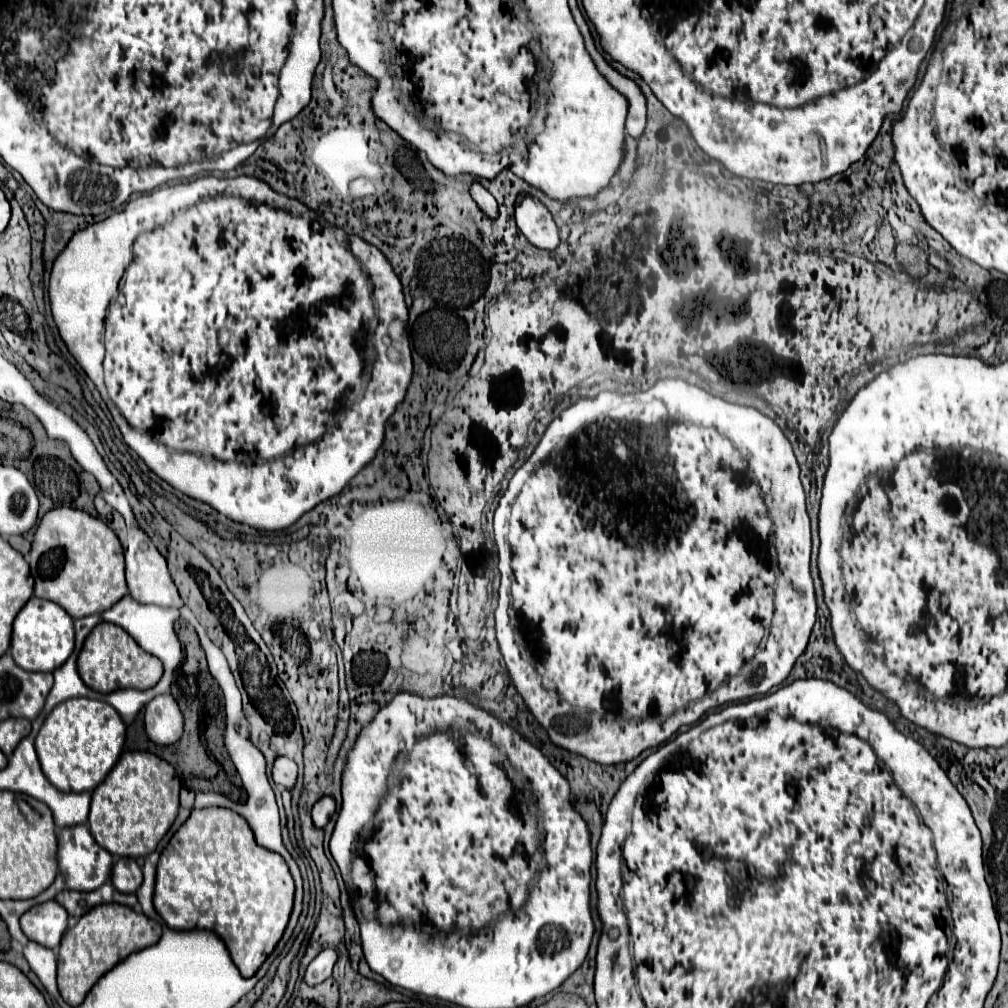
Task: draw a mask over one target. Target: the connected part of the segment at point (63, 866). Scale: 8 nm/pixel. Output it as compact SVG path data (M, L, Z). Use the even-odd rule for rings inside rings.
M80 824L80 826L64 828L58 834L58 864L60 864L60 872L66 878L66 886L70 890L90 892L94 888L100 888L110 878L114 858L110 852L106 852L102 846L96 844L96 840L90 836L88 826Z

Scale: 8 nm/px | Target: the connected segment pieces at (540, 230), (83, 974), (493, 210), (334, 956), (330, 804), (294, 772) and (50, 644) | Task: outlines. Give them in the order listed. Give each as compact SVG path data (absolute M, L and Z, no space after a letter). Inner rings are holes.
M518 196L516 226L526 240L540 250L556 250L560 244L558 228L544 204L532 196Z
M100 904L90 908L80 922L70 928L60 944L58 952L58 988L62 998L70 1006L80 1006L90 988L118 962L126 960L132 952L152 946L160 940L160 924L150 920L146 914L136 912L122 904Z
M472 184L472 198L474 198L474 202L478 204L478 208L490 218L490 220L496 220L498 218L498 204L496 204L496 200L494 200L494 196L482 186L482 184Z
M334 948L322 950L322 952L308 964L308 968L306 968L306 976L304 976L306 984L314 986L314 984L320 984L320 982L324 982L326 978L330 978L336 960L338 960L338 952L336 952Z
M322 796L322 798L314 804L314 808L312 808L314 826L324 828L334 812L336 812L336 800L334 800L334 796Z
M280 756L280 758L274 762L272 778L274 778L276 784L292 790L292 786L296 784L296 778L298 778L298 766L296 766L296 762L290 760L290 758Z
M32 596L26 606L18 612L12 632L12 658L24 670L34 672L54 672L60 668L74 650L74 620L64 612L62 606L50 600L40 600Z

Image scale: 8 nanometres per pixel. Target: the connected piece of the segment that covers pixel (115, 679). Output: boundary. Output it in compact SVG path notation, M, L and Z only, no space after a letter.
M100 622L84 642L84 648L78 656L78 672L86 686L102 694L110 694L118 688L148 690L156 686L156 682L162 678L164 666L156 656L144 652L120 626Z

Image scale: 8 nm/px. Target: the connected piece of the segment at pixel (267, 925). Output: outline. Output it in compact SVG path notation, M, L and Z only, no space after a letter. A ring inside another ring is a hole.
M196 797L194 803L194 809L191 810L190 818L180 826L180 830L172 836L168 848L162 852L160 856L160 862L158 862L158 874L156 874L156 892L154 892L154 906L156 906L156 912L162 916L162 920L174 928L174 930L194 930L194 928L200 928L200 930L216 930L228 944L228 950L232 954L232 960L234 964L238 966L240 974L244 978L252 978L256 974L256 970L264 964L264 960L272 954L272 950L276 948L276 944L280 942L286 926L288 926L288 920L290 920L290 914L292 914L292 908L294 908L294 880L292 880L292 874L288 870L288 864L286 860L280 856L280 854L274 854L266 848L260 848L254 840L254 834L248 826L248 822L238 816L236 812L228 810L228 808L222 808L220 806L208 806L208 808L196 808Z

